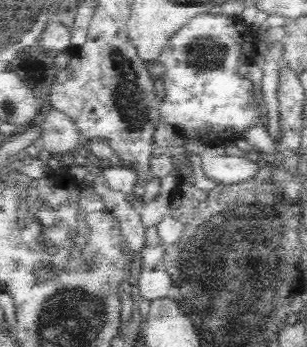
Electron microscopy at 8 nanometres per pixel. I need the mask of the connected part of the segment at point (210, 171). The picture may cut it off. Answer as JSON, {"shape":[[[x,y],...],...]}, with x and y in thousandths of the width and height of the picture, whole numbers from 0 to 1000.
{"shape":[[[674,421],[658,438],[661,496],[691,533],[752,533],[805,524],[837,507],[847,481],[801,450],[739,447],[726,421]]]}

